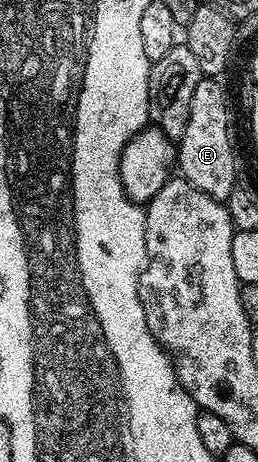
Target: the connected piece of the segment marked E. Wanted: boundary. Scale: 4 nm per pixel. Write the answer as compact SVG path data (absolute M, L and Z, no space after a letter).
M201 79L198 87L194 87L194 99L190 99L190 119L186 123L186 131L178 138L178 173L183 180L198 187L198 191L216 201L227 202L230 191L236 186L238 174L236 153L232 150L232 137L228 134L228 97L220 83L216 79Z

